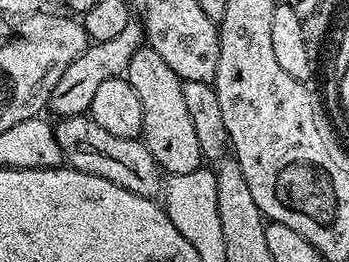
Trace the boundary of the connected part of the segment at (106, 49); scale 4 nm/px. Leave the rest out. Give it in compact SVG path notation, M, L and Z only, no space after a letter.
M130 20L127 28L119 32L115 40L103 40L96 44L91 44L84 50L71 64L67 64L67 72L59 76L59 84L49 96L48 109L54 110L58 119L84 115L89 109L91 99L95 96L95 91L99 89L99 84L104 84L106 80L120 78L131 62L131 56L140 50L146 41L142 23L137 20Z

